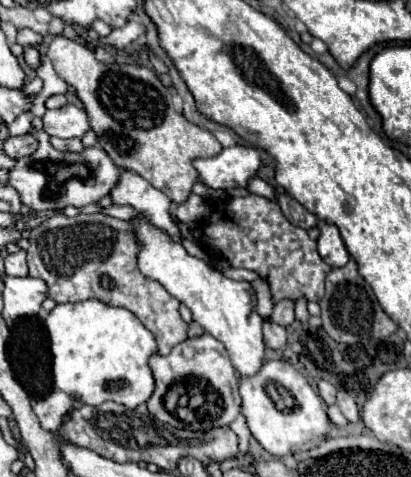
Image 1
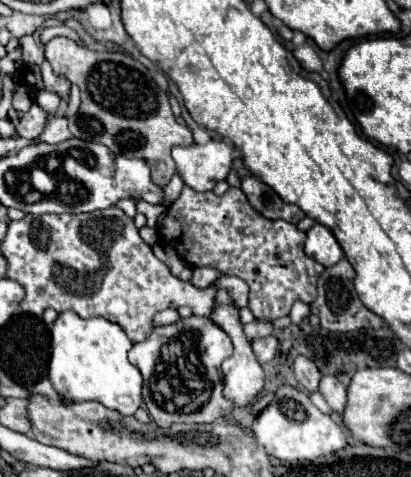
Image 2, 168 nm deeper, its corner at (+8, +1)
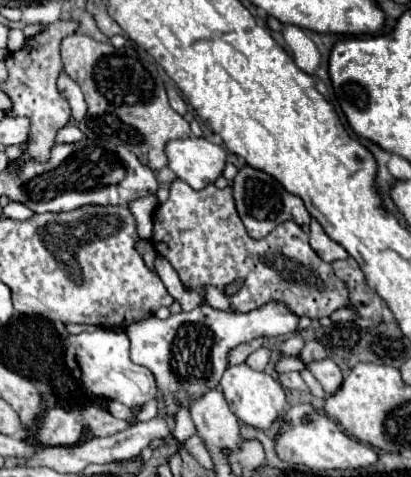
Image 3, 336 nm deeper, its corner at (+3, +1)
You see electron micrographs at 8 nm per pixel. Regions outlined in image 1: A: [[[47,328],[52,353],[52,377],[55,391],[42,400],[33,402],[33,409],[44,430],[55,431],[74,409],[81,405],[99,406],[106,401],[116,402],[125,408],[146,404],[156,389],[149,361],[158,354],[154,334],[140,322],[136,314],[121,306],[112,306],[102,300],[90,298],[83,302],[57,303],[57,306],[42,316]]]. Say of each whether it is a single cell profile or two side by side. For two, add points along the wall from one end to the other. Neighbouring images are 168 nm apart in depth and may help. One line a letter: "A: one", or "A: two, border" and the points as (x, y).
A: two, border (56, 390), (59, 388), (77, 396), (83, 404)

